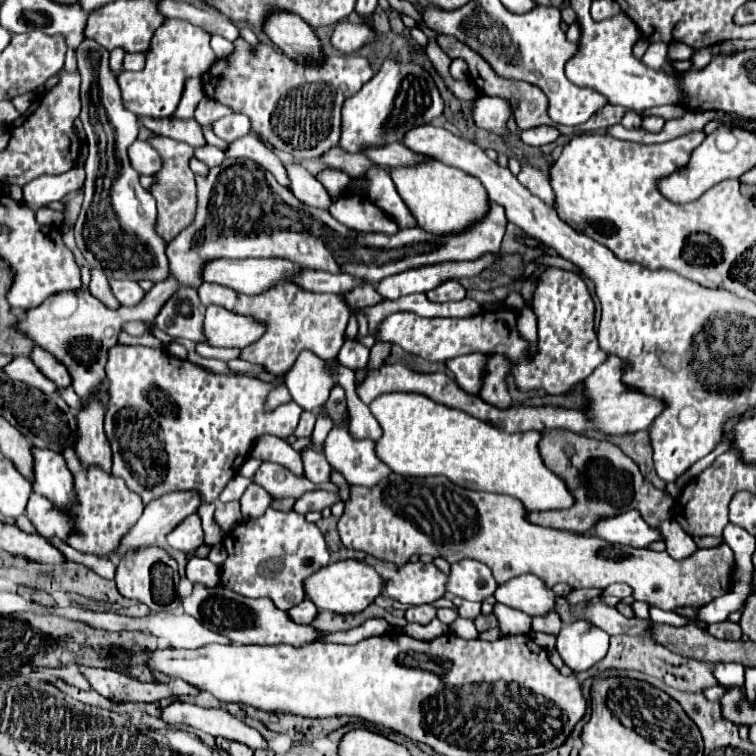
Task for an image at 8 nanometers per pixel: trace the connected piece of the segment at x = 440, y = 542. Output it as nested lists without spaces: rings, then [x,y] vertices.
[[[390,473],[390,477],[382,479],[374,487],[350,485],[350,499],[346,501],[344,513],[338,521],[338,535],[342,545],[346,545],[346,549],[364,551],[368,555],[374,555],[382,561],[390,561],[396,565],[404,565],[412,555],[426,555],[426,553],[432,557],[444,557],[448,563],[456,563],[462,559],[476,559],[490,567],[498,585],[524,573],[534,573],[542,577],[550,587],[554,587],[556,583],[568,583],[572,589],[586,589],[586,587],[606,589],[612,583],[626,583],[634,589],[634,597],[638,601],[646,601],[652,607],[660,607],[666,611],[688,605],[704,607],[712,599],[730,591],[734,555],[728,545],[720,545],[714,549],[698,549],[692,557],[676,561],[666,551],[656,553],[650,549],[634,549],[626,545],[614,545],[594,535],[576,535],[570,531],[532,525],[524,519],[524,515],[526,509],[522,509],[522,503],[510,495],[464,489],[460,485],[454,485],[446,477],[404,477]]]

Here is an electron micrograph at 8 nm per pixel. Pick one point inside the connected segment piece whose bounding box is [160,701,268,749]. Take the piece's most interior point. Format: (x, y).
(216, 722)

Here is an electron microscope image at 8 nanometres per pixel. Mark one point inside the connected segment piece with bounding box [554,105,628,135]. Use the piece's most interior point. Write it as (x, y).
(607, 116)

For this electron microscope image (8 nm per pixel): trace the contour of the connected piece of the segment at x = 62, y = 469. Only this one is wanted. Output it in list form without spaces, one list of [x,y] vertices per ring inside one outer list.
[[[32,447],[34,455],[34,491],[50,497],[50,501],[58,501],[58,505],[66,505],[70,497],[74,497],[72,473],[68,471],[64,457],[50,449]]]

